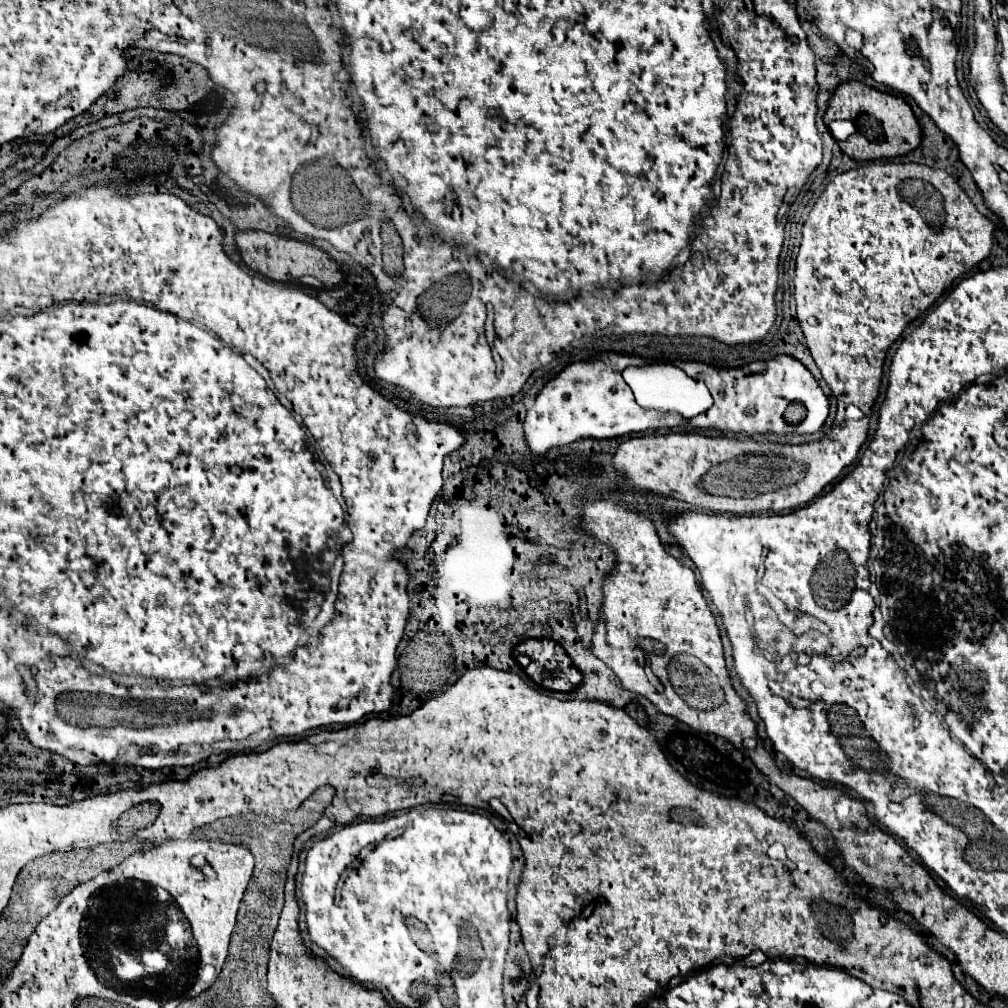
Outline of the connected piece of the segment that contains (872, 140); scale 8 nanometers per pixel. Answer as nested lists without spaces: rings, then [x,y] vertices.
[[[845,81],[841,83],[829,99],[829,107],[825,111],[825,123],[835,119],[849,119],[857,127],[853,135],[845,141],[837,141],[841,151],[847,153],[855,161],[869,161],[879,157],[897,157],[913,151],[921,141],[921,129],[911,107],[895,95],[881,93],[873,87],[867,87],[861,81]]]

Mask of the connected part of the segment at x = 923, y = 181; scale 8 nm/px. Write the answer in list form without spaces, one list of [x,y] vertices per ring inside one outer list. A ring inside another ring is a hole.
[[[869,162],[861,167],[855,167],[855,169],[849,169],[845,173],[839,173],[827,187],[825,191],[821,193],[821,197],[817,199],[817,203],[813,205],[805,225],[803,225],[803,239],[801,239],[801,247],[799,247],[799,255],[797,255],[797,271],[795,271],[795,303],[797,303],[797,319],[799,319],[799,325],[801,325],[801,331],[807,339],[807,345],[809,345],[809,351],[817,363],[817,367],[821,369],[823,373],[823,379],[825,383],[831,387],[831,391],[835,393],[835,397],[841,401],[841,403],[855,403],[863,413],[865,417],[869,417],[871,413],[871,405],[877,397],[877,391],[879,391],[879,383],[881,383],[881,375],[883,375],[883,361],[885,361],[885,355],[887,355],[887,349],[891,347],[891,343],[903,333],[903,329],[913,321],[917,319],[921,313],[925,313],[939,297],[941,293],[959,278],[959,275],[963,275],[965,271],[969,271],[971,267],[975,267],[977,263],[981,263],[989,253],[991,253],[991,247],[993,247],[993,231],[995,231],[995,225],[983,217],[973,201],[967,197],[967,193],[959,187],[959,183],[945,171],[941,169],[935,169],[935,167],[927,167],[921,163],[873,163]],[[937,193],[941,193],[943,197],[943,207],[945,207],[945,221],[941,227],[933,227],[929,223],[929,219],[925,217],[927,213],[935,213],[935,205],[937,205]]]

